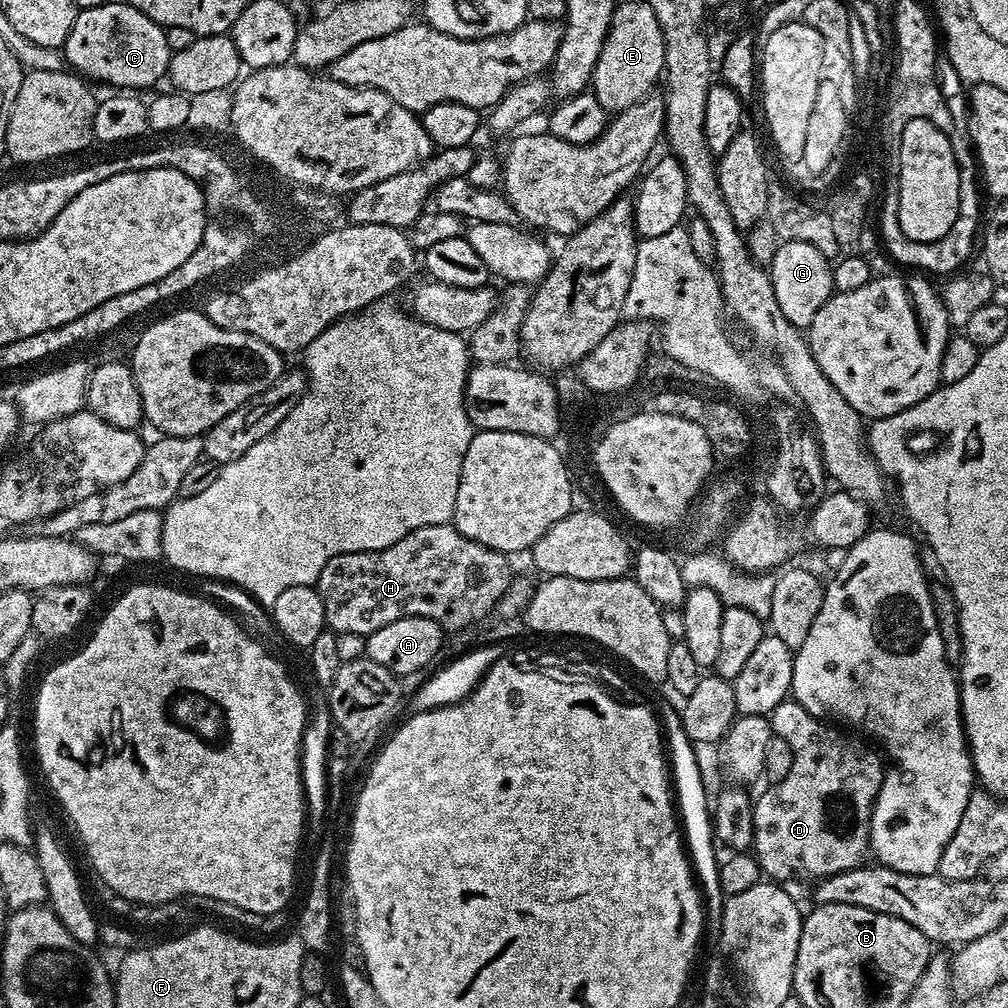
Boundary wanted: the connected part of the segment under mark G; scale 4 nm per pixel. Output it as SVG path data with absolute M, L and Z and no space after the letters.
M786 240L778 246L778 254L774 254L774 262L770 266L774 298L778 302L778 310L790 318L796 328L806 330L814 322L814 314L822 310L822 306L834 294L832 287L832 264L809 242Z

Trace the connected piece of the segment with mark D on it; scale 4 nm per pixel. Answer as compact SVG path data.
M793 698L781 702L781 704L771 712L770 719L773 733L775 733L777 737L785 739L786 742L790 744L790 749L793 751L793 765L788 775L786 775L786 778L766 787L768 789L766 789L760 797L757 795L752 805L754 834L752 835L751 851L754 853L757 862L760 863L761 873L763 873L769 881L788 882L784 880L792 880L795 876L816 876L815 878L823 878L830 874L838 874L842 870L859 868L861 864L865 863L866 857L870 852L868 835L872 830L872 808L876 804L878 790L884 781L884 773L886 771L885 761L883 759L880 761L862 741L855 740L854 737L847 736L844 732L839 732L839 727L833 726L831 723L825 722L814 714L808 713L807 710Z

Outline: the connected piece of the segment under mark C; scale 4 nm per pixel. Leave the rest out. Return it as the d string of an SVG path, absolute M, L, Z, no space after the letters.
M105 2L102 6L79 9L62 51L73 73L89 81L113 84L116 90L140 90L136 88L148 88L163 81L173 53L166 46L164 28L126 2Z

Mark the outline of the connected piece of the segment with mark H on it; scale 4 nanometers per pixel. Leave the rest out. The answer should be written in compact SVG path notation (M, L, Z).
M451 523L435 524L434 526L422 526L418 530L406 534L406 538L398 538L398 542L394 542L394 546L386 546L382 550L351 552L350 554L338 554L338 558L330 558L330 562L326 562L326 566L322 566L322 574L316 580L314 587L322 598L324 623L331 631L337 634L345 632L346 634L358 634L367 637L374 630L382 630L382 626L390 626L390 622L398 622L398 618L406 618L407 616L430 618L434 622L438 622L440 627L449 633L460 632L463 628L468 628L471 624L478 623L487 612L491 613L495 609L497 602L502 598L502 594L506 594L506 590L514 579L512 564L508 560L511 559L505 553L493 548L487 548L470 538L466 538Z

